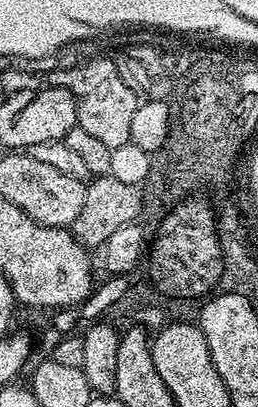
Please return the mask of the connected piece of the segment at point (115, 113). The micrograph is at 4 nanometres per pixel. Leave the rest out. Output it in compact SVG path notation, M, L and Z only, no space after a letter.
M91 58L80 66L67 66L64 70L55 70L49 74L52 86L65 88L75 97L77 124L90 132L96 140L101 140L105 148L111 151L131 141L129 131L133 129L133 112L137 112L141 101L138 94L121 80L117 64L110 58Z

